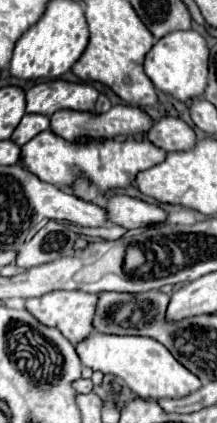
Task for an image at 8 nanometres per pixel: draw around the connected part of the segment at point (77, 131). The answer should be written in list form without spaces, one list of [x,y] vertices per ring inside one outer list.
[[[112,106],[106,114],[94,112],[76,112],[76,110],[58,110],[50,116],[50,130],[64,138],[76,140],[80,136],[90,138],[114,138],[118,134],[138,136],[152,126],[152,120],[146,112],[134,106]]]

